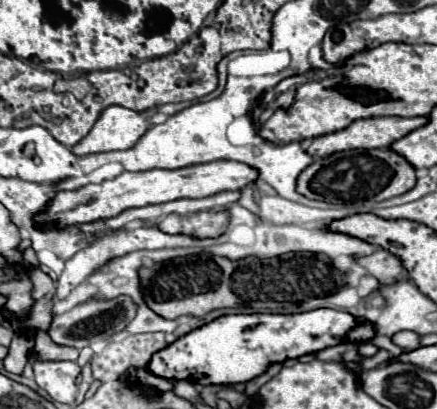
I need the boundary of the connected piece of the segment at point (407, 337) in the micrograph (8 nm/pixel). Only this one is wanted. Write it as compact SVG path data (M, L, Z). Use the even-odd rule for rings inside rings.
M407 330L395 334L391 340L393 340L397 346L405 348L405 350L415 350L415 348L419 346L419 336L417 336L415 332L407 332Z

